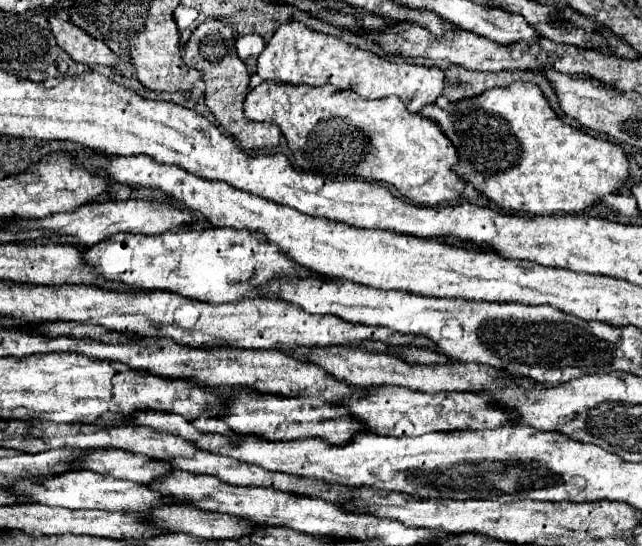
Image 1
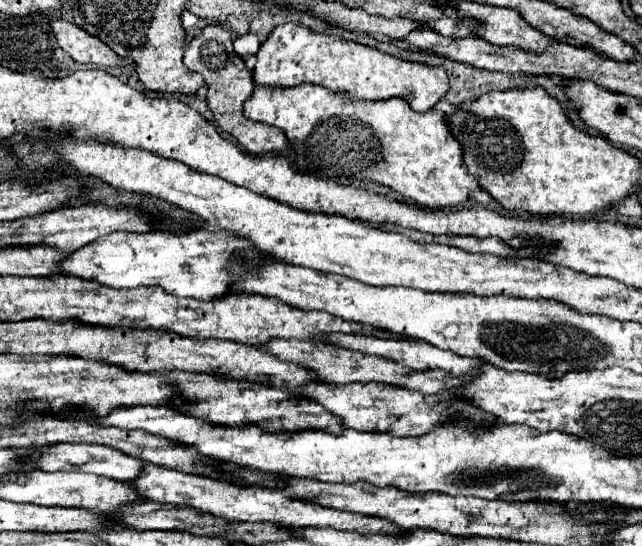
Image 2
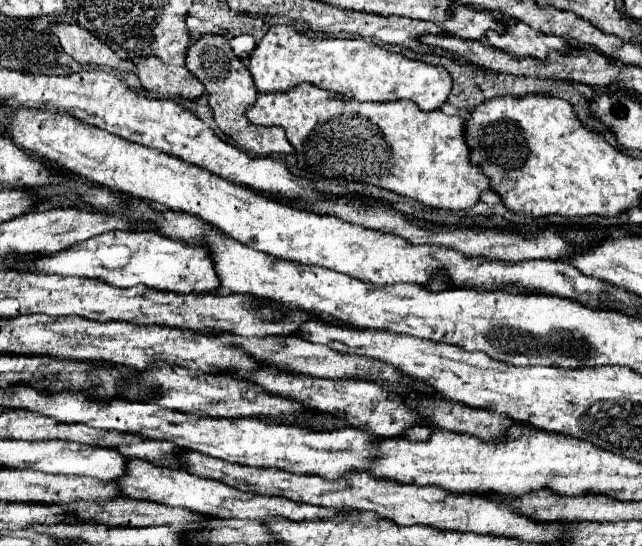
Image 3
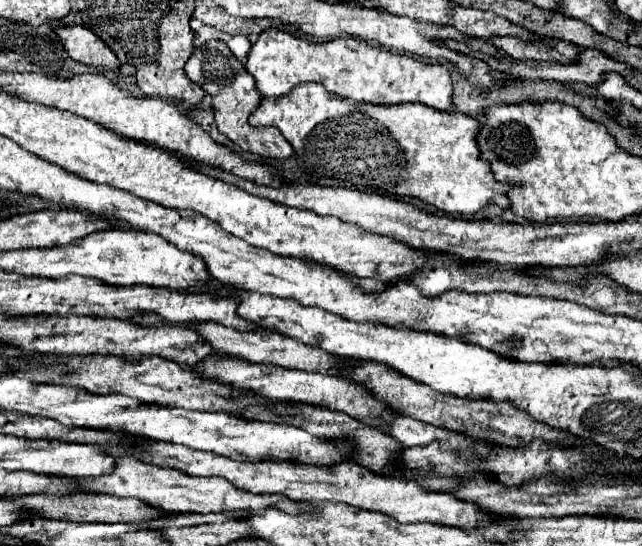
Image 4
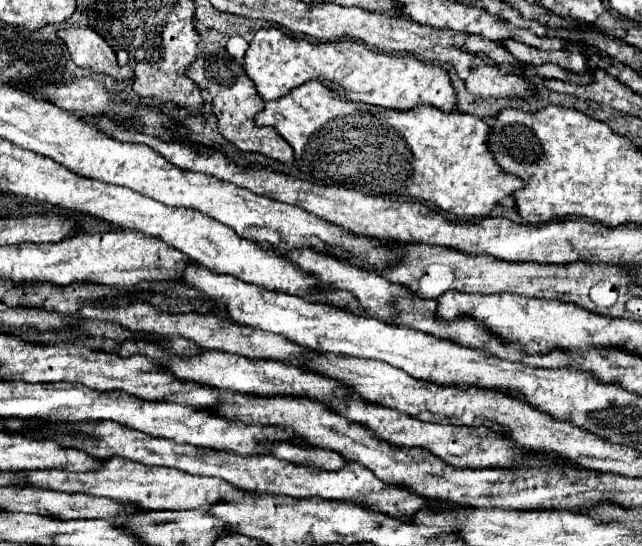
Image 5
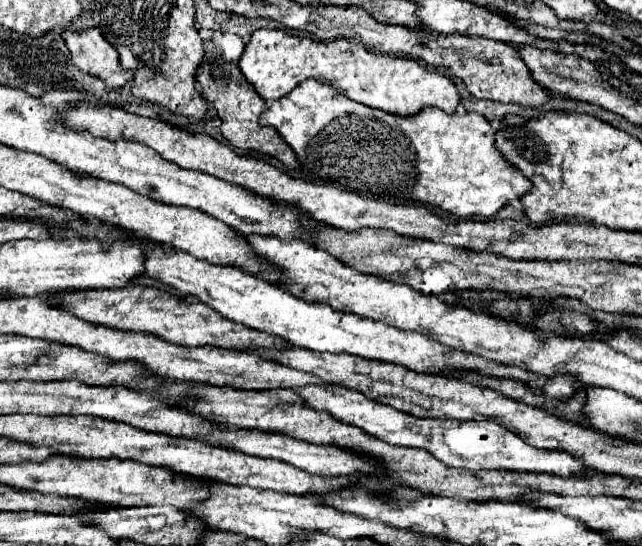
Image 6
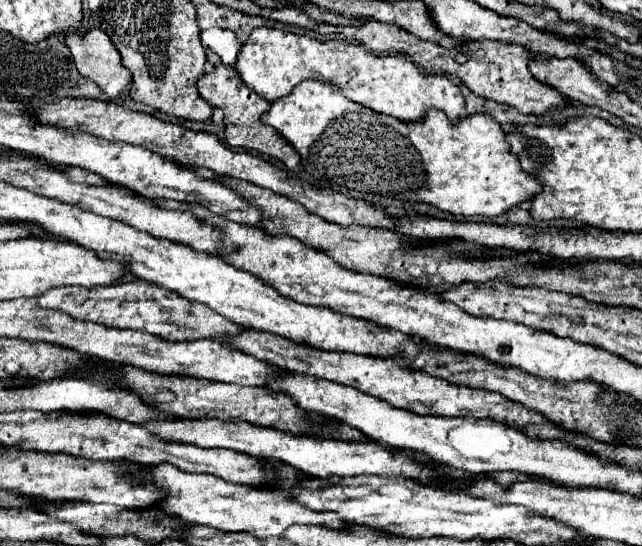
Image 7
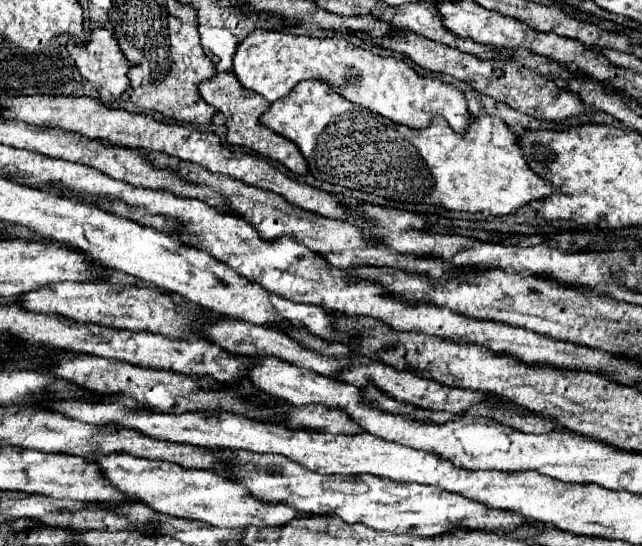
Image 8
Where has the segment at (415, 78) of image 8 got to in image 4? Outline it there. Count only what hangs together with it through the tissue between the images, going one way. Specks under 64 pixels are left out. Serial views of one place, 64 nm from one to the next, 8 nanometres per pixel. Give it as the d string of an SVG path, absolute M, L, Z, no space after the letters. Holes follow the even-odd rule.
M284 30L262 32L258 42L252 46L246 62L246 70L254 76L256 88L262 96L284 96L296 84L302 82L320 82L328 92L338 94L342 98L350 98L354 102L372 102L372 104L406 104L420 102L424 106L436 110L448 110L452 104L452 80L450 72L442 64L426 64L418 62L404 54L392 54L390 50L372 46L368 42L356 38L334 38L328 42L310 42L306 38L296 38Z

